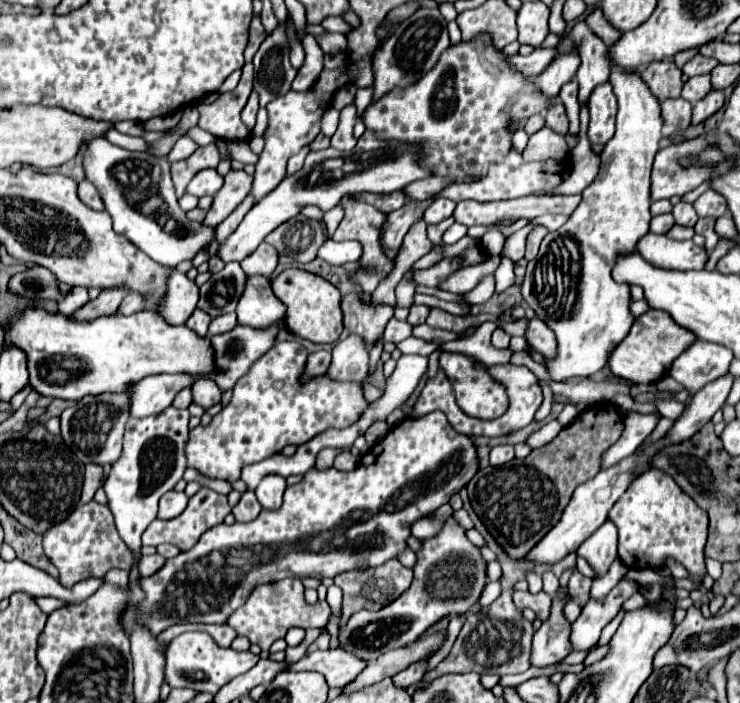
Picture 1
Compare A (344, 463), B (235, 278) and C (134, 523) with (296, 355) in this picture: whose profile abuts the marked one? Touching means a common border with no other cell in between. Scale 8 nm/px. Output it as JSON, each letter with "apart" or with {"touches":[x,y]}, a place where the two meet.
{"A":"apart","B":"apart","C":{"touches":[184,448]}}

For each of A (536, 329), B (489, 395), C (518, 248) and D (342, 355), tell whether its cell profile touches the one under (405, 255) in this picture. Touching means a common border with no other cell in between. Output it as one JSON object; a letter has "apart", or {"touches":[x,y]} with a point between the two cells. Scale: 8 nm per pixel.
{"A":"apart","B":"apart","C":"apart","D":"apart"}

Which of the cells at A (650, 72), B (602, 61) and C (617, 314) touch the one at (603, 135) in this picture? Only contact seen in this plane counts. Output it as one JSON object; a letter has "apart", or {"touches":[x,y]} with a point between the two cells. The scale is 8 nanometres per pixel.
{"A":"apart","B":{"touches":[594,89]},"C":{"touches":[617,111]}}

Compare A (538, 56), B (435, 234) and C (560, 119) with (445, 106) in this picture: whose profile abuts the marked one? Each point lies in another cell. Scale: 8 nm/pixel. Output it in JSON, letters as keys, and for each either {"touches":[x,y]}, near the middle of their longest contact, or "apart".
{"A":{"touches":[515,69]},"B":"apart","C":{"touches":[550,106]}}

